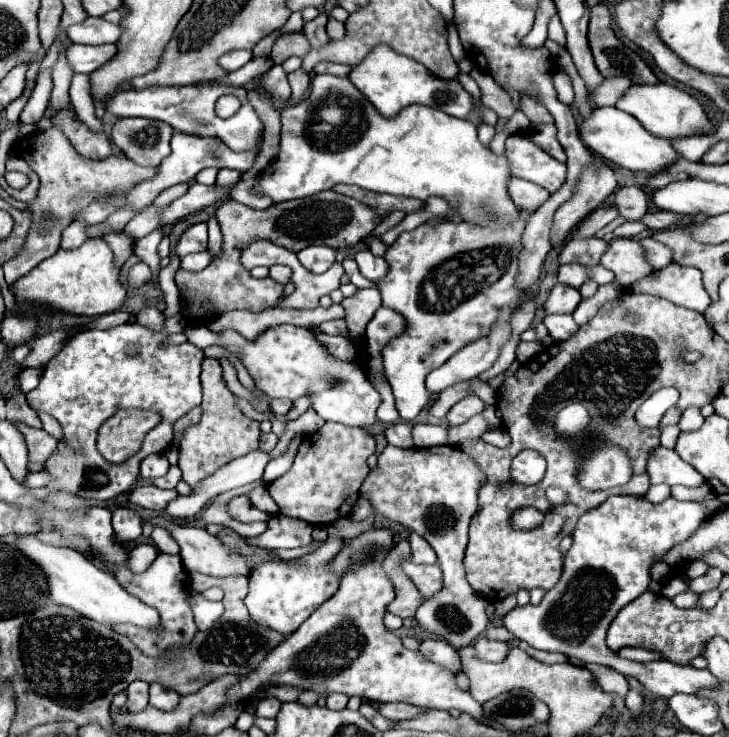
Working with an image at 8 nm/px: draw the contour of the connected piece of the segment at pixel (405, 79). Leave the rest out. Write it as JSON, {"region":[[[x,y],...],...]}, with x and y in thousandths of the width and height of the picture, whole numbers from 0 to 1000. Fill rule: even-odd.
{"region":[[[520,61],[517,66],[512,66],[495,88],[484,91],[479,107],[525,159],[542,159],[550,148],[567,140],[597,145],[630,161],[641,161],[649,151],[649,132],[632,118],[627,107],[602,107],[594,99],[588,99],[583,88],[575,88],[564,77],[542,72],[531,61]]]}

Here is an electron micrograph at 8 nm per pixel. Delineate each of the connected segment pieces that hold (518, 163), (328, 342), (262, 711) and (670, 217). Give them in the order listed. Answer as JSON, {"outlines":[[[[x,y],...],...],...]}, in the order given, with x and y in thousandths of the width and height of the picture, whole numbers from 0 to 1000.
{"outlines":[[[[706,180],[695,189],[693,210],[701,218],[701,235],[734,251],[742,251],[753,262],[761,262],[778,237],[775,221],[767,221],[753,208],[748,208],[723,183]]],[[[432,449],[429,455],[457,484],[471,487],[471,490],[487,490],[490,471],[479,457],[473,457],[473,455],[449,455],[449,452],[440,452],[440,449]]],[[[364,946],[364,948],[358,948],[358,951],[353,954],[350,967],[353,967],[355,973],[377,973],[380,965],[383,965],[383,959],[385,959],[385,951],[383,951],[383,948],[377,948],[377,946]]],[[[898,286],[898,289],[885,289],[877,300],[888,308],[888,311],[896,311],[896,313],[904,313],[904,311],[915,311],[926,303],[931,303],[934,292],[929,289],[918,289],[918,286]]]]}

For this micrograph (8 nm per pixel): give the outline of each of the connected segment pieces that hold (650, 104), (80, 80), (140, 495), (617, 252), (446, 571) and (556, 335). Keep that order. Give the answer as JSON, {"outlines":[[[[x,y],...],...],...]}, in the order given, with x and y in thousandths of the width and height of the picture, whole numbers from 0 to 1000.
{"outlines":[[[[904,113],[904,115],[868,115],[846,140],[846,148],[860,151],[863,156],[874,159],[885,175],[890,175],[896,183],[901,186],[912,186],[912,189],[940,189],[940,186],[951,186],[953,180],[973,180],[978,167],[973,164],[970,153],[964,151],[962,140],[948,132],[945,126],[915,115],[915,113]]],[[[103,99],[100,110],[97,110],[97,142],[106,151],[106,159],[111,159],[111,164],[117,170],[128,170],[128,175],[141,178],[141,167],[130,159],[130,145],[128,145],[128,134],[125,134],[125,113],[122,113],[122,102],[114,99]]],[[[191,658],[180,666],[180,680],[199,688],[199,691],[210,691],[210,693],[218,693],[224,696],[226,693],[226,685],[235,682],[246,669],[240,664],[235,666],[226,666],[226,664],[218,664],[213,658]]],[[[841,324],[824,349],[824,360],[844,370],[844,381],[852,389],[863,389],[893,370],[882,335],[871,324]]],[[[531,604],[520,617],[517,634],[495,661],[495,672],[509,680],[513,696],[498,707],[498,722],[512,715],[513,701],[520,696],[539,710],[567,718],[597,745],[610,794],[572,826],[569,840],[583,856],[610,867],[624,883],[649,875],[671,851],[665,832],[671,815],[646,799],[635,772],[641,718],[646,701],[654,696],[654,666],[663,655],[665,642],[630,607],[547,609]]],[[[750,427],[745,438],[761,463],[778,463],[778,457],[791,452],[794,446],[794,441],[789,441],[783,427]]]]}

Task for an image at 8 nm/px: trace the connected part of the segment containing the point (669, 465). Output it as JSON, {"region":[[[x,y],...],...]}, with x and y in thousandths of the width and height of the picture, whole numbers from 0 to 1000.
{"region":[[[901,607],[888,631],[893,655],[915,655],[915,658],[940,658],[940,661],[962,661],[967,658],[967,647],[956,642],[953,634],[940,628],[923,609]]]}

